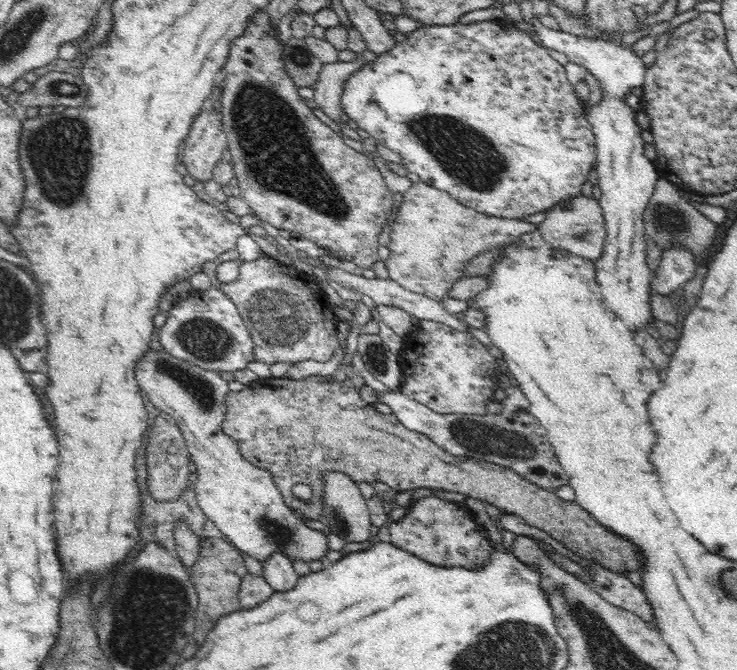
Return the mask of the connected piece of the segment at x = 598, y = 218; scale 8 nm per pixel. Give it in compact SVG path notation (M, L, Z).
M582 194L572 198L571 207L548 208L545 213L545 220L537 225L542 239L545 240L552 255L570 254L579 257L589 258L592 261L602 256L604 240L606 238L605 218L599 210L598 200L593 197L584 197Z

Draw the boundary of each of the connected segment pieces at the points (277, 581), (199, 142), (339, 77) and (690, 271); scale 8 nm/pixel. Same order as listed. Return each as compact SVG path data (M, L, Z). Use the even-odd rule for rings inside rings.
M282 553L272 554L262 564L264 581L268 581L268 585L276 591L292 590L300 580L300 575L294 569L294 560Z
M206 100L181 144L181 152L178 153L181 163L195 180L212 182L216 164L226 155L226 146L228 138L224 138L220 116L216 114L212 101Z
M358 55L357 61L324 63L322 70L320 70L318 82L313 88L314 98L319 108L337 124L340 124L340 120L344 120L352 125L341 107L341 96L344 82L366 64L364 57Z
M670 247L663 251L661 263L650 278L650 294L670 295L694 278L698 270L696 254L686 247Z

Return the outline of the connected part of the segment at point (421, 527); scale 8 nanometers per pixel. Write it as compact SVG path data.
M429 497L416 502L406 516L388 527L394 546L442 568L476 568L482 566L492 552L482 525L476 523L466 504Z

